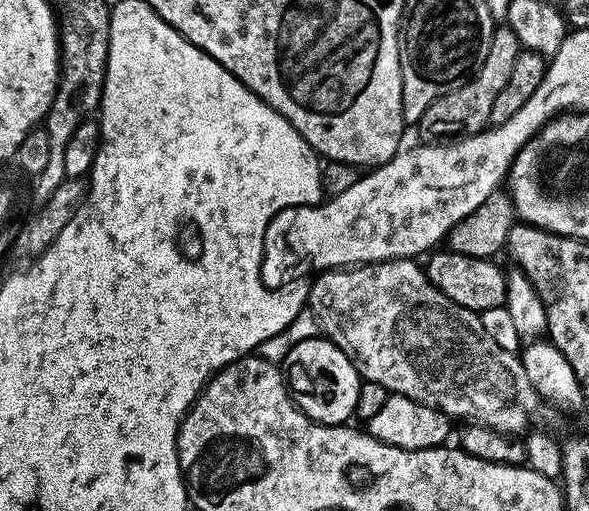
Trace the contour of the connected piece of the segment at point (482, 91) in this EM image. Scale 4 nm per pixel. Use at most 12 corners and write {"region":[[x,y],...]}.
{"region":[[496,26],[483,64],[419,118],[423,137],[477,134],[520,50]]}

